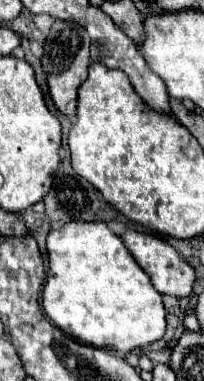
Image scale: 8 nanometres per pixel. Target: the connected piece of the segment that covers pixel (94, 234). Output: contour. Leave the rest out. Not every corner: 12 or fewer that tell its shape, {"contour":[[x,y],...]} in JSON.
{"contour":[[103,222],[47,234],[47,318],[99,350],[165,334],[149,276]]}

